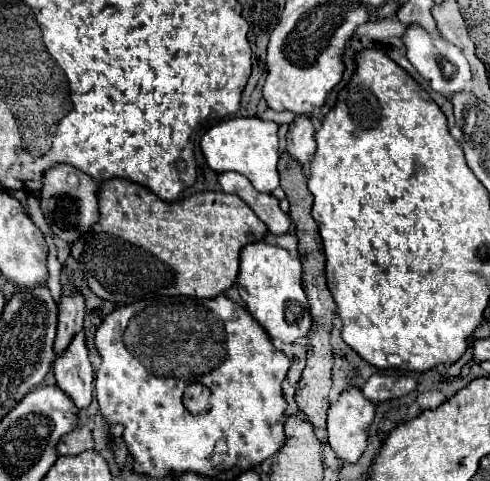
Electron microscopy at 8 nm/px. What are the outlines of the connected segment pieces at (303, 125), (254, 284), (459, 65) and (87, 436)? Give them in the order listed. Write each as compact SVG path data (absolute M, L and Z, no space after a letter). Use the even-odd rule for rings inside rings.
M296 115L294 123L290 123L290 129L286 133L286 153L300 161L300 165L308 165L312 155L316 153L316 141L314 141L314 127L308 117Z
M264 241L246 245L240 253L240 271L236 283L242 301L268 337L280 339L282 343L294 343L298 337L304 337L310 331L312 319L308 299L302 289L302 265L300 259L290 255L286 249L268 245Z
M410 25L404 35L404 45L408 49L408 59L416 67L416 71L426 79L426 83L438 91L442 97L452 97L452 93L460 93L460 89L466 89L470 85L470 65L462 51L442 39L440 35L430 35L418 25Z
M80 425L80 427L72 429L62 439L64 441L58 443L60 455L78 455L78 453L94 449L94 437L92 437L92 431L88 425Z

